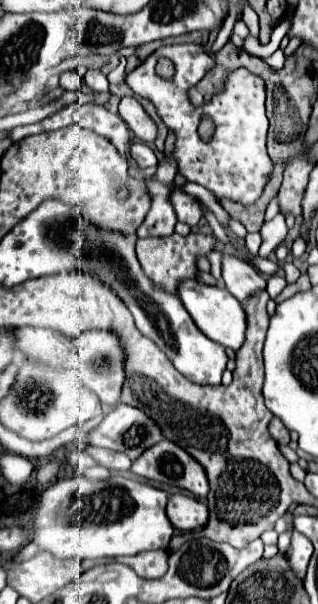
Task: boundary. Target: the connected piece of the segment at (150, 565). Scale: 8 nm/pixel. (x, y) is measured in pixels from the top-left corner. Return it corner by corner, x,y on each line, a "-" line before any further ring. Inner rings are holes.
167,550
141,552
139,556
127,556
115,560
131,566
141,578
161,578
167,572

